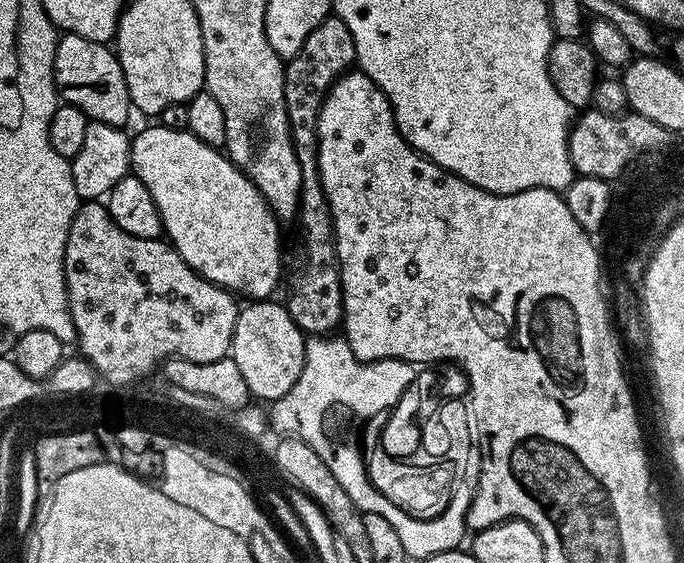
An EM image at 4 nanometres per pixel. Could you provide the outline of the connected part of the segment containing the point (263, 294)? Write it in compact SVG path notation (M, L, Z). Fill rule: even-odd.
M156 122L153 128L144 128L137 136L133 135L130 143L131 175L137 176L142 186L150 190L150 198L154 198L154 206L158 206L167 243L198 275L227 292L240 298L248 296L244 298L252 302L269 299L280 284L280 267L284 264L284 256L280 253L282 224L254 182L250 182L250 178L246 178L221 149L202 142L202 138L187 130L170 130Z

